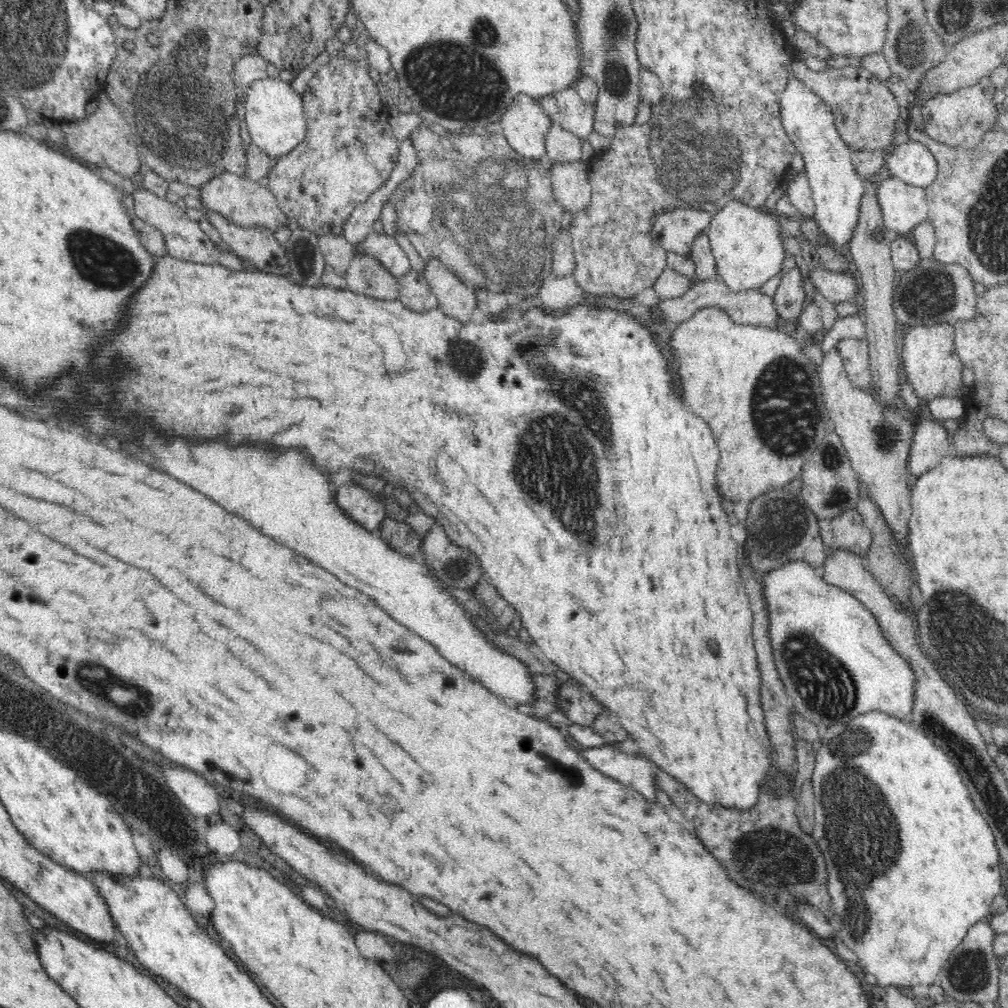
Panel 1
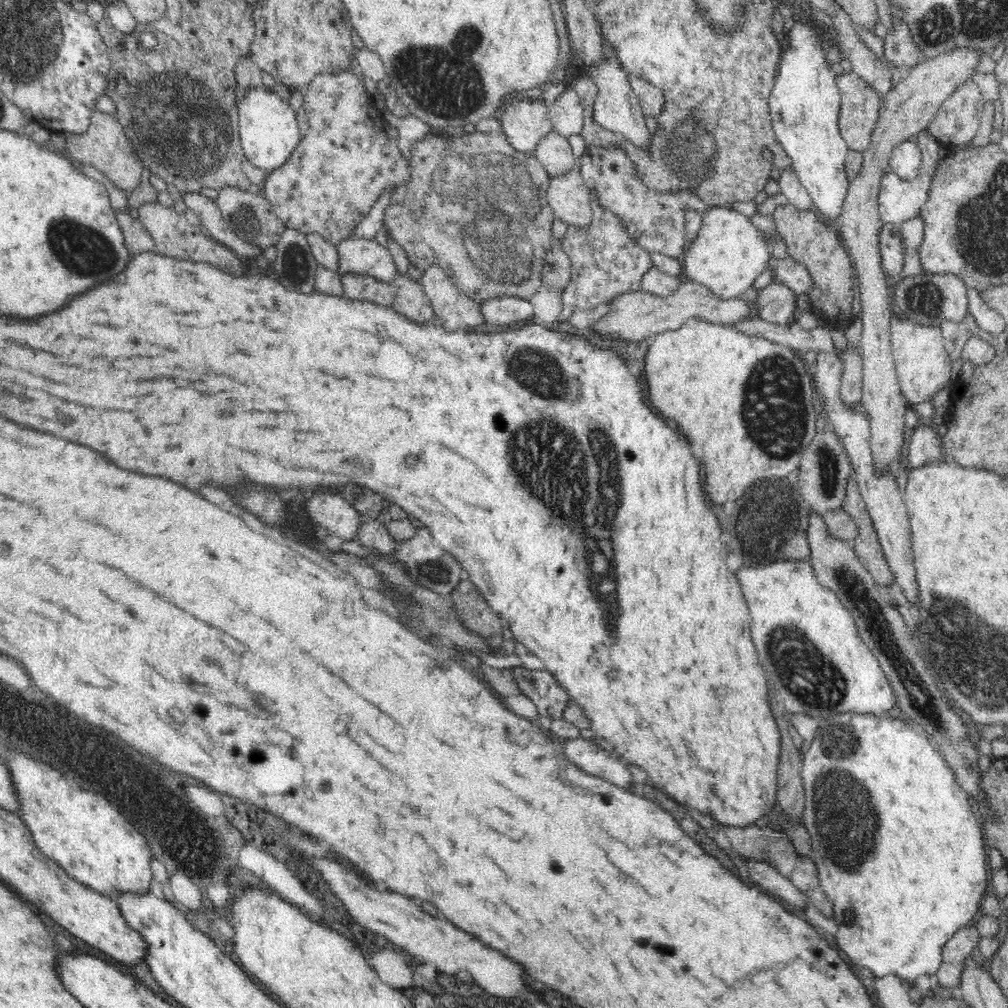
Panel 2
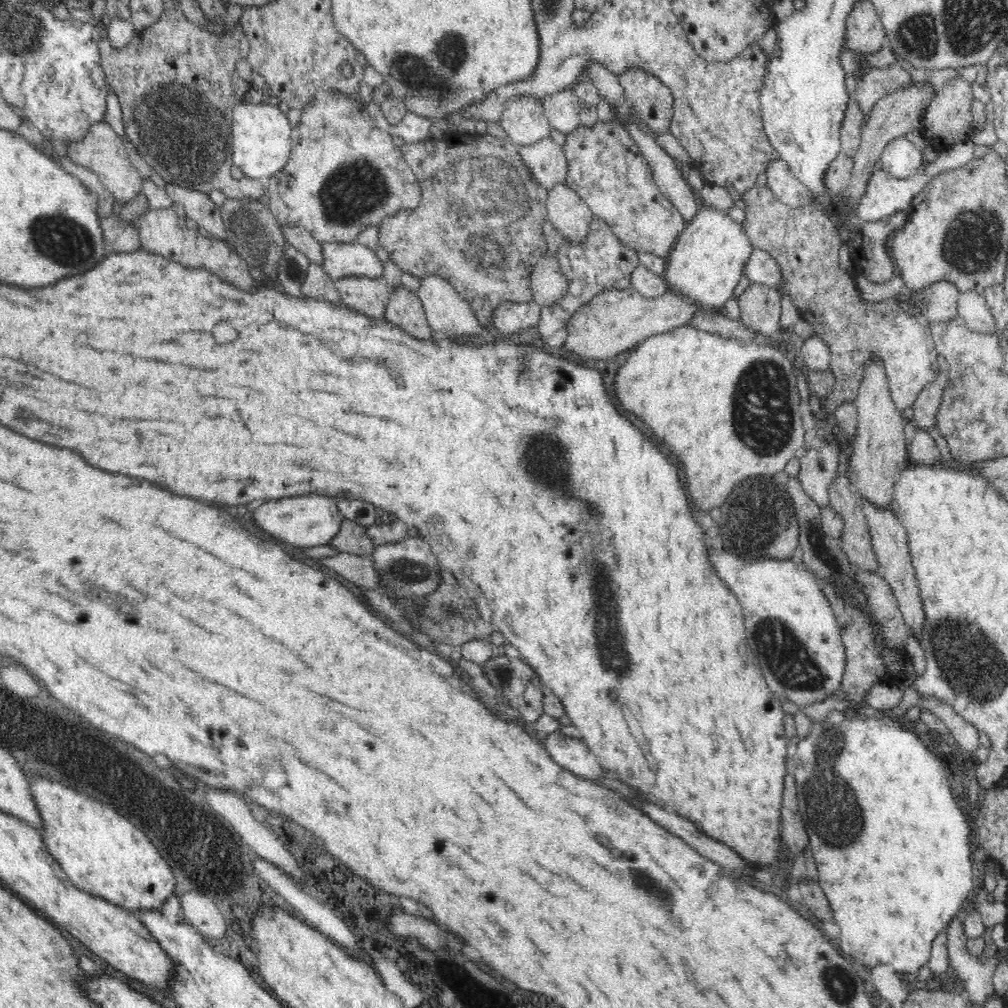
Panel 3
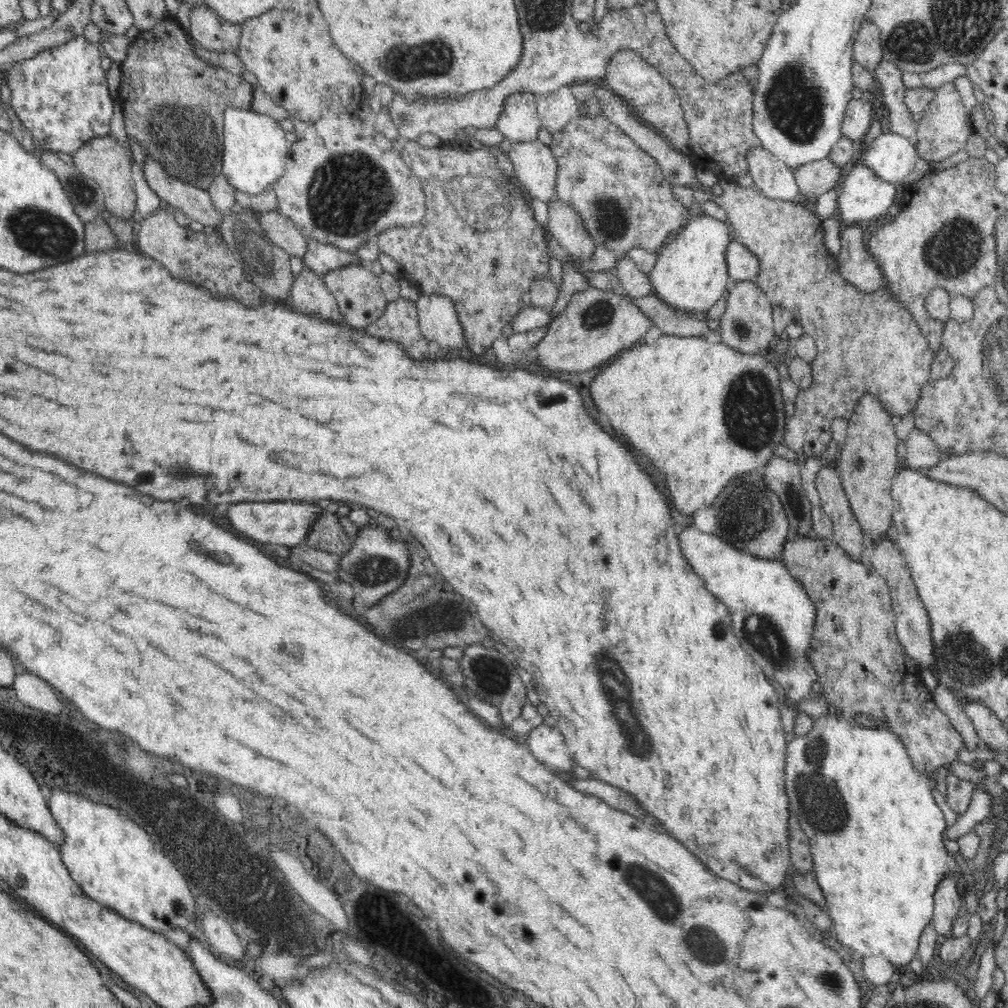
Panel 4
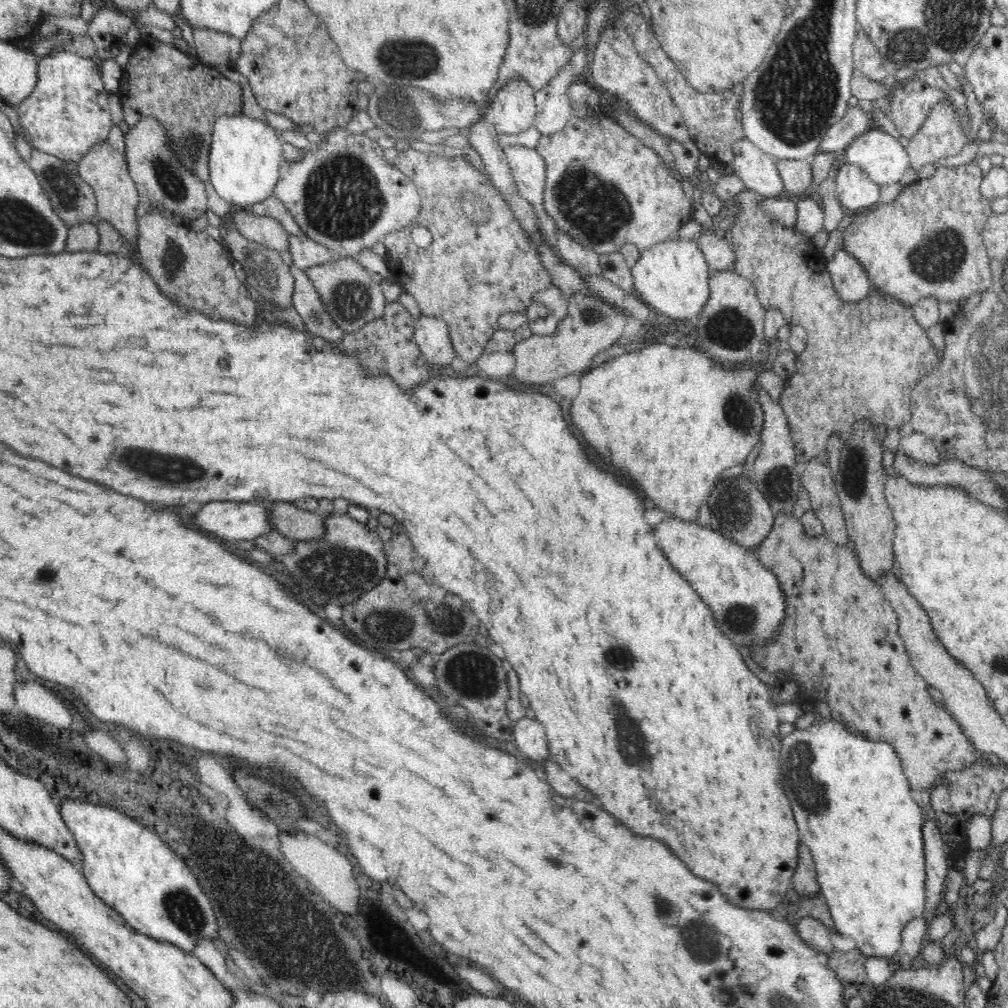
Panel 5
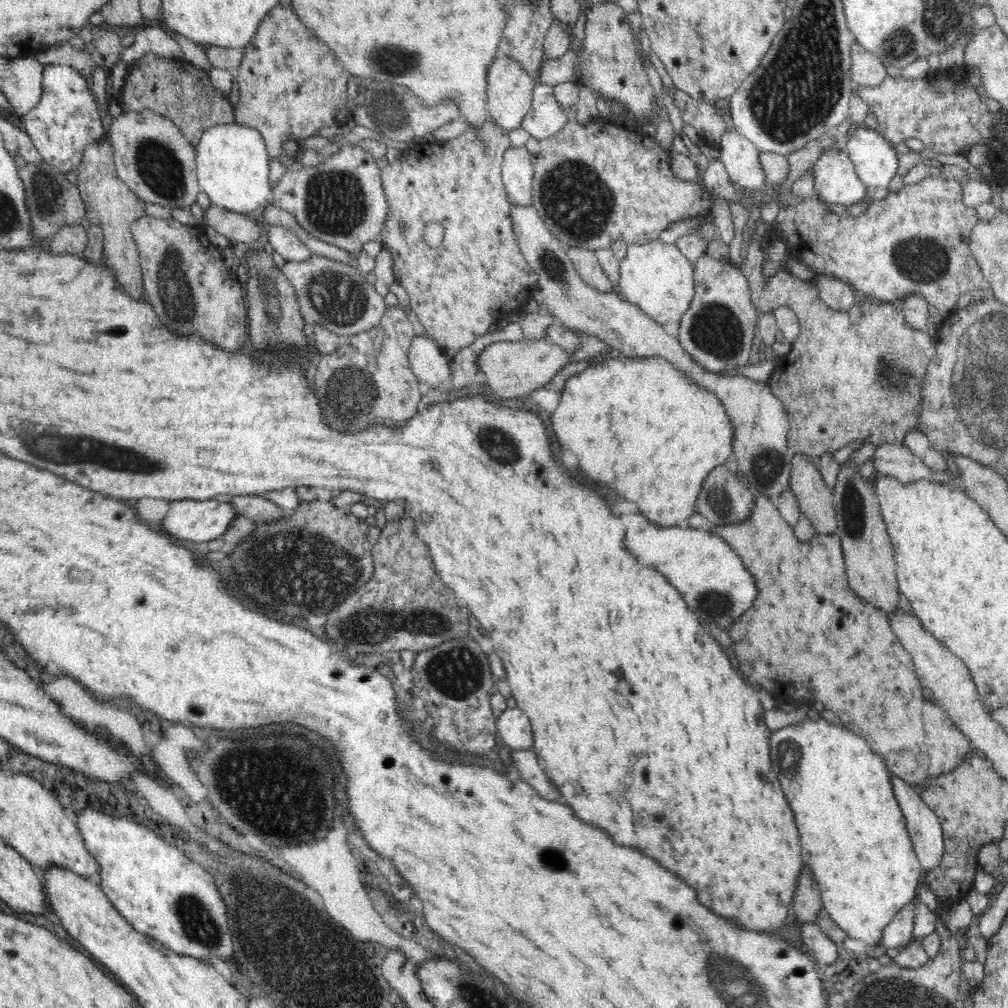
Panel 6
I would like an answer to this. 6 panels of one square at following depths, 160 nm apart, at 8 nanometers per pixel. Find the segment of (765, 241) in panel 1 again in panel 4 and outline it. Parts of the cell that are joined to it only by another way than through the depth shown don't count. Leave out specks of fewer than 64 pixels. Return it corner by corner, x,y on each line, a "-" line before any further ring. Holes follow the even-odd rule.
704,213
689,218
659,250
654,268
647,273
653,294
675,310
704,315
725,296
731,284
726,265
726,250
730,242
730,228
724,221

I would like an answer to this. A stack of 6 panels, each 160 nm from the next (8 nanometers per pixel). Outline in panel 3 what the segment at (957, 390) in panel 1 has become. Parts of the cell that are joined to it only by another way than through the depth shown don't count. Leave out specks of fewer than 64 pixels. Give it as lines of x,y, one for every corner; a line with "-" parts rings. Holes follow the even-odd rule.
759,186
748,188
746,192
742,195
742,200
745,202
745,221
743,222
742,229
744,229
744,233
748,235
748,239
750,239
750,243
754,249
762,249
766,252
770,253
776,261
778,261
778,265
780,265
780,269
782,269
782,284
778,286
778,291
780,291
781,296
784,294
790,296
789,300
793,302
793,304
797,307
799,311
800,317
802,319
806,319
811,325
812,330
814,331
814,335
818,336
824,343
828,345
828,349
831,351
831,366
829,370
833,372
836,377
836,384
831,395
828,395
826,398
820,397
820,401
822,402
822,417
828,418
830,414
835,414
836,408
840,406
843,402
852,402
857,398
857,394
859,391
859,385
861,384
861,379
863,378
864,366
868,360
872,360
872,358
879,358
882,363
884,363
884,367
888,376
889,386
890,386
890,395
892,395
893,404
895,408
900,412
904,411
906,408
912,407
916,398
918,398
918,394
924,390
925,387
929,383
932,383
939,374
938,367
938,353
935,348
935,343
933,342
932,333
930,332
930,327
924,326
924,324
920,324
914,319
914,315
911,314
908,309
904,306
901,299
892,298
886,299
885,301
879,301
877,303
864,303
862,299
859,297
859,290
855,285
855,277
850,274
840,265
840,260
838,259
838,250
842,248
842,244
844,243
840,239
840,234
836,229
836,226
832,223
832,220
828,217
827,213
822,213
822,211
818,210
814,203
806,203
800,207
791,207
790,205
785,205
776,195
772,194
772,189
768,186

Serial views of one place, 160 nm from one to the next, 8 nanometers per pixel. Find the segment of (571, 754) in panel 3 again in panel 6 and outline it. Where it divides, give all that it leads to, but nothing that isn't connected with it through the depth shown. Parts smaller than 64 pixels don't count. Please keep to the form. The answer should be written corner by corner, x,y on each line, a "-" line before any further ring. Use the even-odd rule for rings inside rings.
506,708
496,720
498,738
511,750
533,750
532,725
530,719
519,708

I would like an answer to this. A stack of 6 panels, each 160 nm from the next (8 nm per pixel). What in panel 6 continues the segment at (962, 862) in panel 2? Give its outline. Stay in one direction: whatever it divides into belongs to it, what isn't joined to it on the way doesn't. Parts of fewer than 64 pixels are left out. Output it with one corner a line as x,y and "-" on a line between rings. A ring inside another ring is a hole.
824,717
817,720
806,718
794,726
784,727
783,729
772,732
772,760
774,760
774,772
782,784
782,790
788,798
788,804
794,810
796,816
796,824
800,830
800,842
802,842
802,856
804,856
804,866
812,866
816,876
818,876
818,888
822,894
820,906
826,909
826,912
832,917
832,920
846,932
850,938
856,938
868,942
869,945
880,944
882,930
890,924
890,920
906,906
917,898
917,888
924,884
923,868
919,864
917,855
915,854
908,830
906,830
906,820
902,809
898,806
898,801
894,798
894,789
890,783
892,772
886,767
884,759
872,751
868,742
862,737
848,730
846,727
838,727
830,722
827,722

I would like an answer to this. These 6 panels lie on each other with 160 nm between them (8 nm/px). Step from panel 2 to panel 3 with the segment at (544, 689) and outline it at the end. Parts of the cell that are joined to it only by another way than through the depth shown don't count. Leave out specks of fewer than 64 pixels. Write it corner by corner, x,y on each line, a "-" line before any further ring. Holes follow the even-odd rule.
497,651
493,656
490,656
488,662
484,662
481,666
493,686
500,689
509,698
508,704
514,710
518,710
519,714
516,721
534,723
544,714
544,704
542,703
544,692
542,691
540,675
522,658
509,658

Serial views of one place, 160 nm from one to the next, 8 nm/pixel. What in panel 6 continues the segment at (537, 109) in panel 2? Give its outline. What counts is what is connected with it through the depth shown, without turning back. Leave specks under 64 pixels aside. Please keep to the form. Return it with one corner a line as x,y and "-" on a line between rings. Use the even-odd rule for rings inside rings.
503,55
501,57
494,56
492,64
488,66
486,82
487,108
491,120
508,131
522,127
522,122
532,106
533,86
536,80
522,68
519,62

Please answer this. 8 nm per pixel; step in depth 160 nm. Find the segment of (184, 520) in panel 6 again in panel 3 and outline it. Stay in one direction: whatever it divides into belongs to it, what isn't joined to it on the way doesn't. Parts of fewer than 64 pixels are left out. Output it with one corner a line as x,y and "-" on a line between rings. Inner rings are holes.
333,496
288,497
279,501
260,503
253,506
253,520
264,532
290,544
292,547
312,547
328,544
344,523
344,513
340,511
337,498

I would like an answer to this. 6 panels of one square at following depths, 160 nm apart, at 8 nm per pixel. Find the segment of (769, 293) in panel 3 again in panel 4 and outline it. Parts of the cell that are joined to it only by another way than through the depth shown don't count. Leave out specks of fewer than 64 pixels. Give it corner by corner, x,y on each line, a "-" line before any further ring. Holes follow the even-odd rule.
736,281
731,283
727,292
726,309
720,317
716,330
720,333
722,342
743,354
763,354
774,340
774,323
772,323
772,308
766,293
752,281

